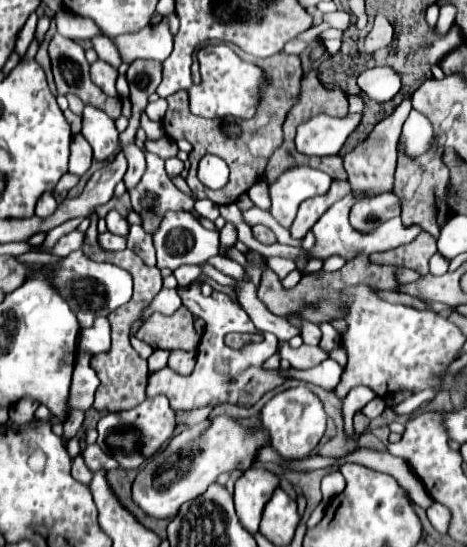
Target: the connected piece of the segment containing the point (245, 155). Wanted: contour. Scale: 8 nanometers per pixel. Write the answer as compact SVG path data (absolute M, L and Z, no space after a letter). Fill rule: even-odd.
M278 52L270 58L258 60L258 68L262 68L266 72L266 84L264 84L264 92L262 92L262 102L260 102L258 112L252 120L238 120L238 118L204 120L200 116L194 116L190 112L189 97L186 90L180 90L180 92L166 98L168 100L168 112L162 118L162 128L164 128L166 136L172 140L184 138L194 146L190 152L190 158L188 158L190 170L188 170L186 182L188 182L190 190L196 194L196 198L208 198L214 204L232 204L240 194L250 190L250 186L254 186L262 178L264 168L266 168L272 152L282 144L284 118L300 94L300 80L302 80L300 58ZM206 154L220 156L222 160L226 160L226 164L230 168L230 180L220 190L210 190L204 184L200 184L196 178L196 164Z

